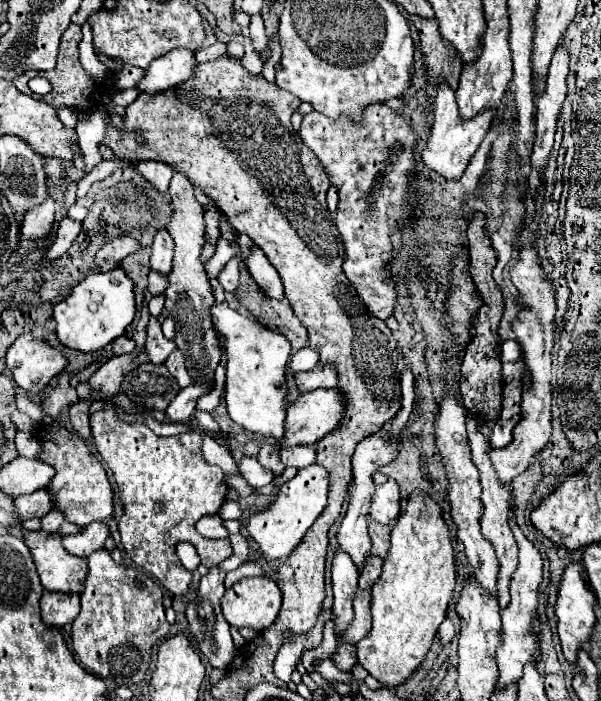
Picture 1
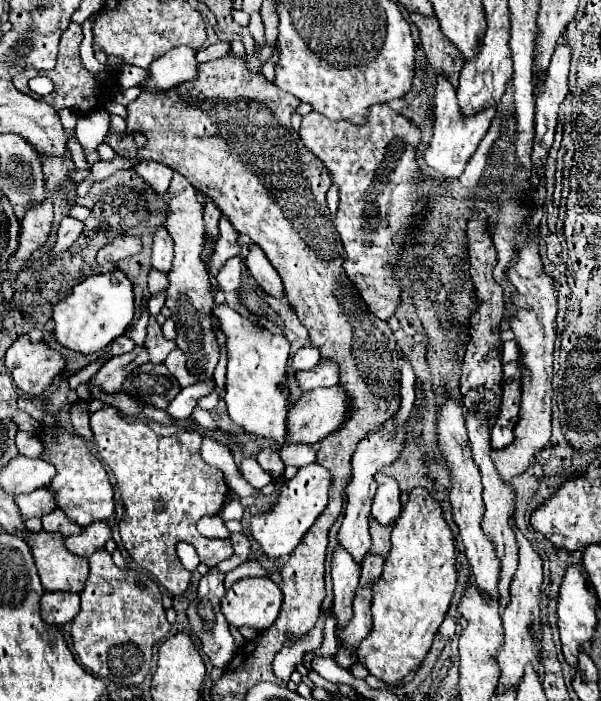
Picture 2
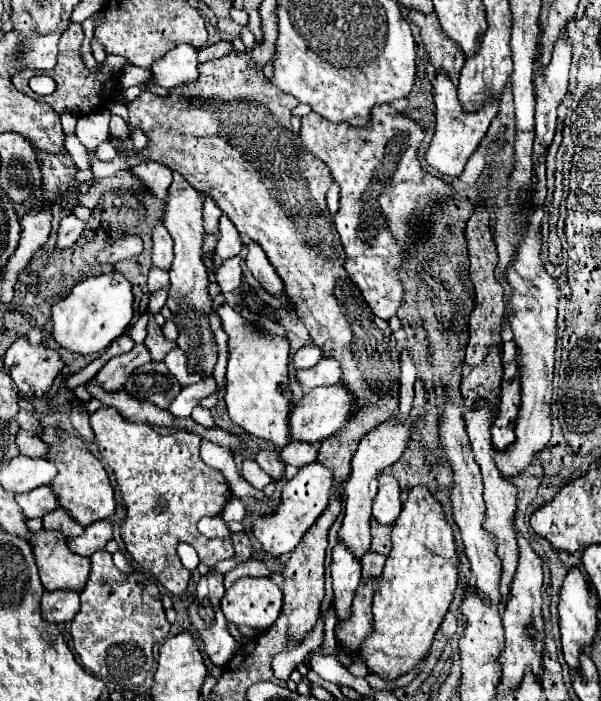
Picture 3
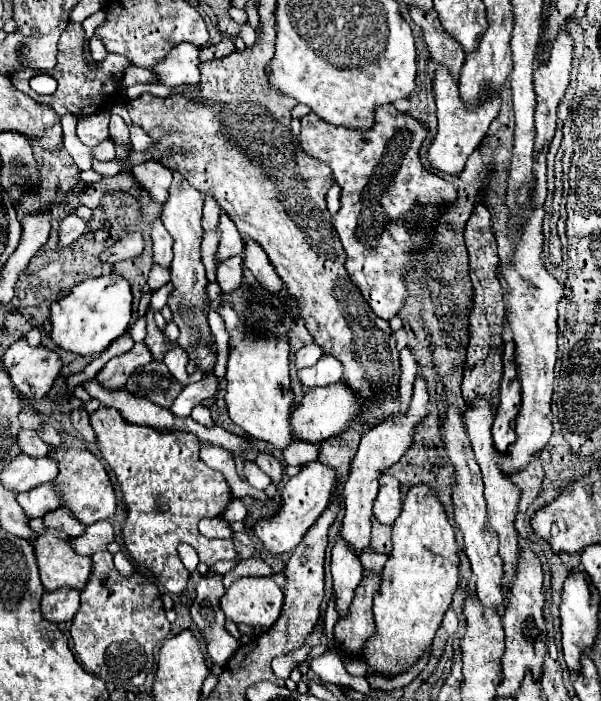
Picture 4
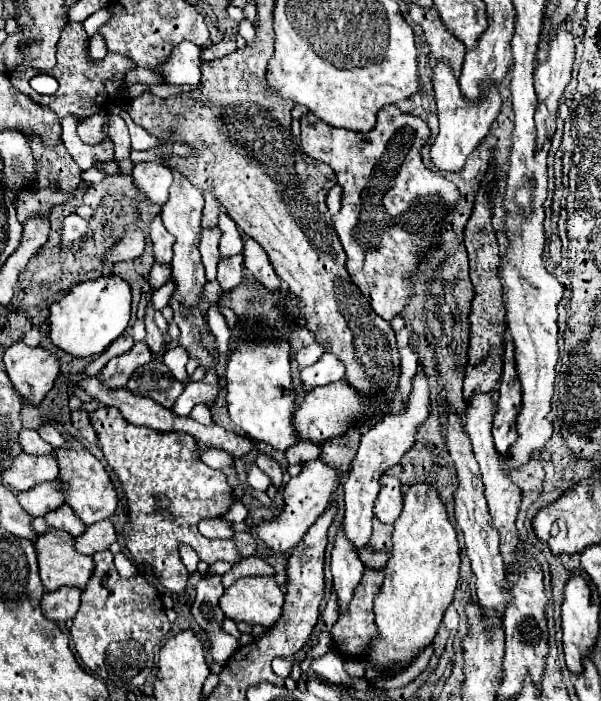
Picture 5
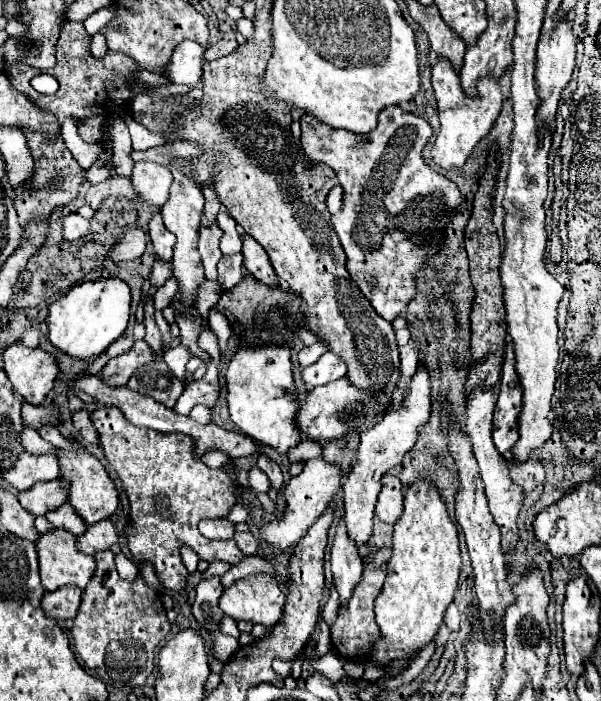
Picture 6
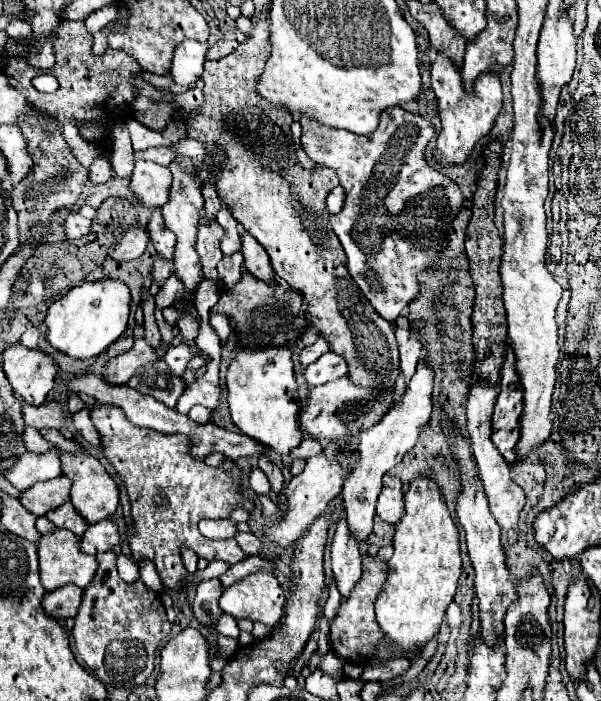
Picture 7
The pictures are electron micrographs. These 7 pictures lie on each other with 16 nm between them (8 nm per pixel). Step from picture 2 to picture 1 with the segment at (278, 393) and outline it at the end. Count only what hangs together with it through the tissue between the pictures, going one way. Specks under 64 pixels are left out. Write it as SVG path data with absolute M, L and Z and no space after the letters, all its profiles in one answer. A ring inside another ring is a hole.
M228 302L214 304L210 308L214 330L222 336L222 352L226 356L226 404L230 418L240 424L242 428L270 436L274 440L282 440L284 436L284 410L286 410L286 364L290 356L290 342L252 320L250 316L240 314L238 310L230 308Z

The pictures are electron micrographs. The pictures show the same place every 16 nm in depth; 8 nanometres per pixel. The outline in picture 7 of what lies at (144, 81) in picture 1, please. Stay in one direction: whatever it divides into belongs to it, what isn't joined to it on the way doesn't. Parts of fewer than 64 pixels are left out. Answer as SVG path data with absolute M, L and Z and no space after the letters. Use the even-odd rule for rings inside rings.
M184 40L182 44L178 44L168 70L174 84L194 86L198 82L198 78L202 76L202 64L206 60L204 58L206 50L208 50L208 44L202 44L196 40Z

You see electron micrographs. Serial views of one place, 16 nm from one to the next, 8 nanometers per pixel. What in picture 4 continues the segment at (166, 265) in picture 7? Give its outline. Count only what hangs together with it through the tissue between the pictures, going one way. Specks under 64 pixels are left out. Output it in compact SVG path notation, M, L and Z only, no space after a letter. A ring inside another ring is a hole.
M152 268L150 270L150 276L148 276L148 286L150 286L150 292L156 292L160 290L162 286L166 286L170 280L168 280L168 268Z

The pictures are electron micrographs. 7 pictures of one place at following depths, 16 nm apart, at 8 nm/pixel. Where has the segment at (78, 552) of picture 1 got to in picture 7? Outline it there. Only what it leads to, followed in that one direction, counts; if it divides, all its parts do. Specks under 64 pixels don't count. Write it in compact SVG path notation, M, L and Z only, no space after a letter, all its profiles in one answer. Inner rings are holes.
M100 520L80 536L80 548L86 554L98 554L110 550L114 544L120 544L120 534L118 528L112 520Z

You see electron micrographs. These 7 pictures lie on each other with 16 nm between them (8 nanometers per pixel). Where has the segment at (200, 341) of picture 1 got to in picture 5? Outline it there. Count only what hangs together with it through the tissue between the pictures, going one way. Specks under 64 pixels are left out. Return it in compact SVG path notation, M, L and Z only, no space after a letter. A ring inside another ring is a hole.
M172 170L172 175L170 198L162 206L162 222L164 222L166 230L176 238L176 242L174 242L174 260L172 260L172 282L176 284L176 290L172 294L168 306L174 310L174 322L180 328L178 344L182 348L186 348L190 358L198 360L200 366L204 366L208 370L214 362L214 356L200 342L202 334L208 332L206 316L204 316L204 312L200 312L200 300L202 300L202 288L206 284L206 276L204 276L204 266L202 266L200 250L198 250L200 234L202 234L200 218L202 218L202 208L204 208L204 196L178 170Z

